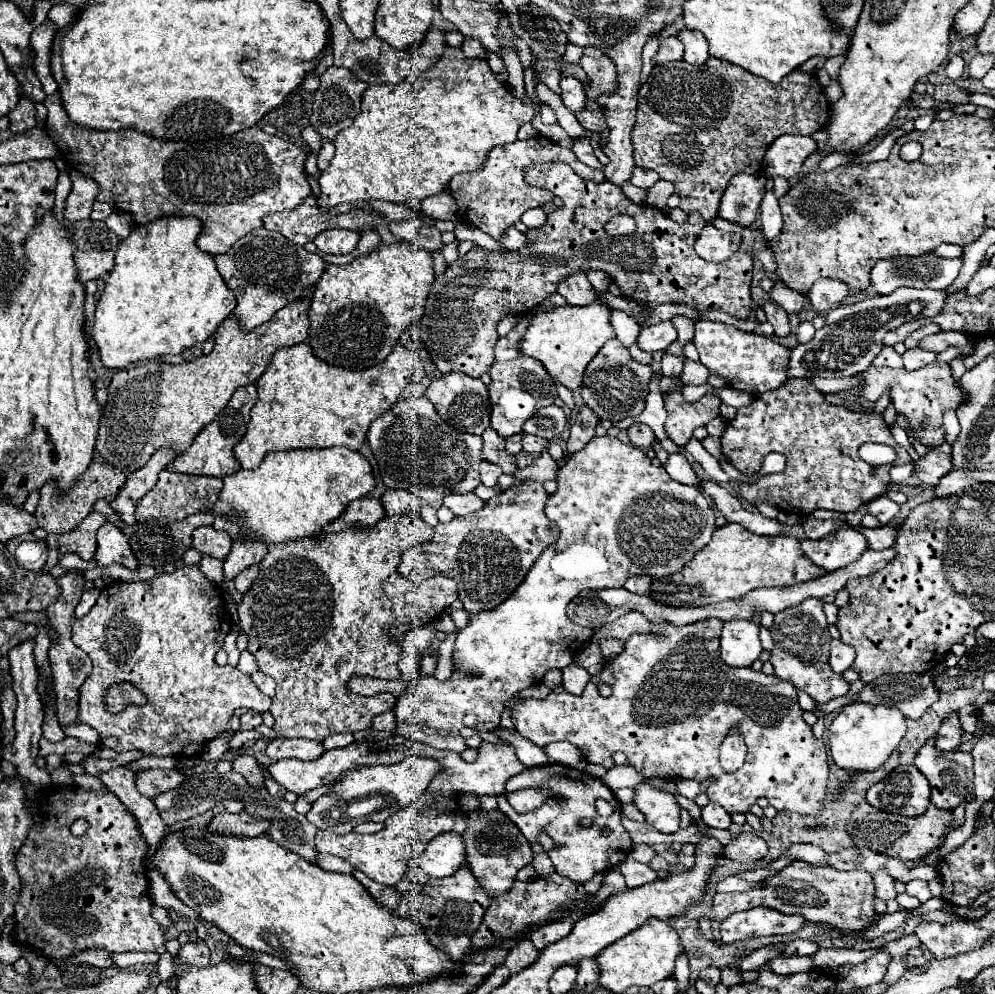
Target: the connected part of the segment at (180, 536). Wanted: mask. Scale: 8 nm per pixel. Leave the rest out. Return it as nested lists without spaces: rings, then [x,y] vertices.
[[[198,513],[190,515],[188,519],[182,521],[168,521],[168,519],[146,519],[146,521],[136,521],[134,525],[124,525],[120,519],[114,523],[118,525],[124,535],[128,537],[128,543],[138,559],[140,565],[150,565],[150,567],[164,567],[168,563],[176,563],[182,559],[184,551],[192,547],[192,531],[202,525],[212,525],[214,515],[212,513]]]

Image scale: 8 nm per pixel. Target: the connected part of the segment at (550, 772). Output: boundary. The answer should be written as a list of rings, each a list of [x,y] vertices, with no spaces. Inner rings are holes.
[[[548,763],[548,765],[542,765],[542,767],[524,769],[520,775],[514,775],[512,779],[508,779],[506,791],[502,795],[498,795],[498,809],[510,821],[514,821],[514,825],[524,833],[524,837],[530,841],[534,853],[546,853],[550,857],[550,861],[554,863],[556,873],[560,873],[564,877],[570,877],[574,883],[584,883],[584,881],[592,879],[598,871],[614,869],[632,851],[630,835],[622,827],[622,821],[620,821],[622,807],[620,807],[620,801],[614,797],[614,793],[602,783],[602,779],[596,779],[592,775],[586,775],[586,773],[582,773],[578,769],[572,769],[572,767],[566,767],[566,765]],[[528,787],[532,787],[532,789],[536,789],[536,787],[550,789],[552,793],[560,793],[564,797],[564,801],[562,803],[556,803],[554,797],[548,797],[542,807],[538,807],[538,809],[534,809],[530,813],[516,813],[510,807],[508,799],[506,799],[506,793],[518,791],[518,789],[528,789]],[[596,799],[606,799],[608,803],[612,803],[614,815],[608,817],[608,819],[602,819],[596,813],[596,807],[594,807],[594,801]],[[582,817],[592,817],[594,819],[594,825],[592,827],[586,827],[586,829],[580,827],[578,823],[580,823]],[[604,825],[608,825],[612,829],[612,833],[608,837],[602,835]],[[542,833],[546,833],[548,837],[552,837],[552,841],[556,843],[556,847],[552,851],[544,851],[542,845],[538,843],[538,837]]]

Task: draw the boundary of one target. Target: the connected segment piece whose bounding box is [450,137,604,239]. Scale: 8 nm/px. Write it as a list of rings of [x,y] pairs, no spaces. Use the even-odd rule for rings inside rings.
[[[532,137],[526,141],[514,141],[508,145],[500,145],[494,147],[488,153],[486,165],[482,171],[472,171],[472,173],[460,173],[450,181],[450,195],[454,197],[456,205],[458,205],[458,213],[462,219],[466,219],[468,223],[472,223],[474,227],[478,227],[480,231],[488,233],[490,237],[498,239],[506,227],[514,225],[522,213],[526,209],[532,207],[542,207],[544,203],[552,201],[554,195],[550,191],[538,189],[538,187],[530,187],[524,183],[522,179],[522,169],[526,165],[534,165],[534,163],[550,163],[550,161],[562,161],[568,163],[582,179],[594,181],[594,183],[602,183],[604,175],[602,171],[590,169],[584,163],[580,163],[576,159],[576,155],[570,149],[564,149],[556,143],[552,143],[550,139],[544,137]]]

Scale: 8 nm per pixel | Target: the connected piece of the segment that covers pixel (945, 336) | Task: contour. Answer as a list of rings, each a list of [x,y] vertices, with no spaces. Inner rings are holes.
[[[940,331],[940,333],[936,333],[936,335],[924,337],[924,339],[918,343],[918,347],[928,349],[928,351],[936,351],[936,353],[944,351],[944,349],[950,347],[950,345],[960,347],[960,351],[964,351],[964,353],[972,351],[972,345],[968,343],[968,337],[962,335],[960,331]]]

